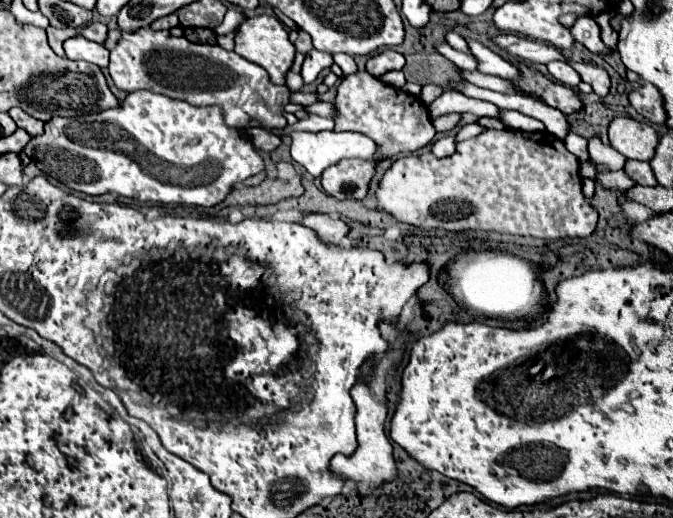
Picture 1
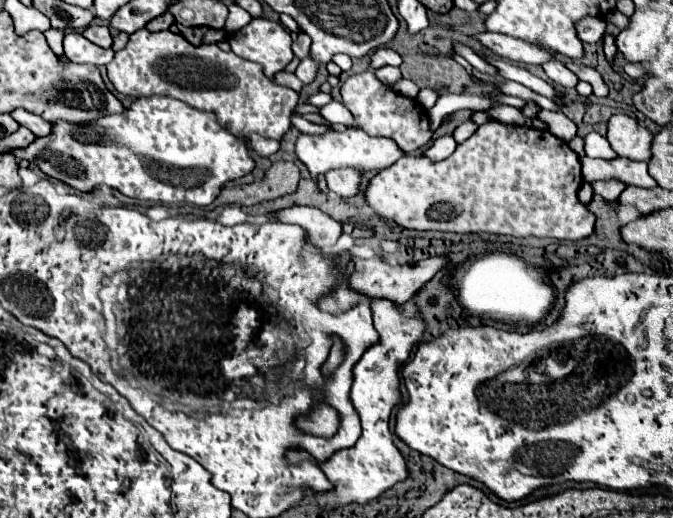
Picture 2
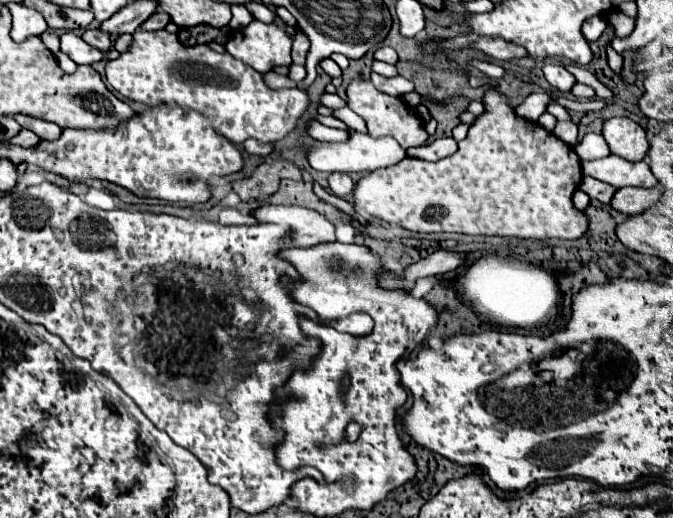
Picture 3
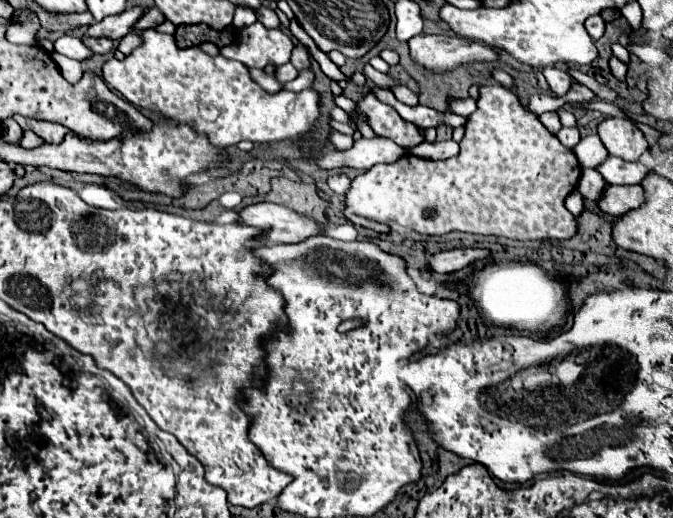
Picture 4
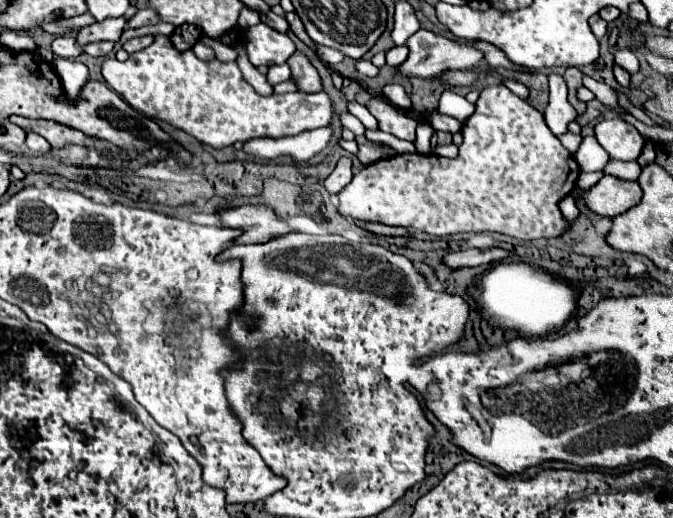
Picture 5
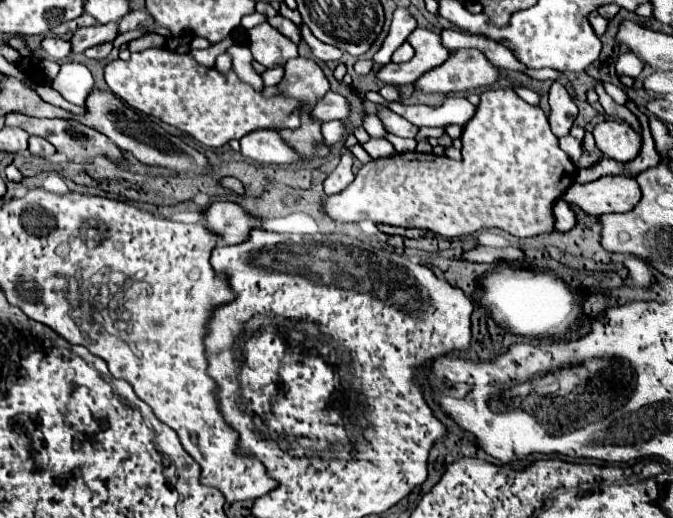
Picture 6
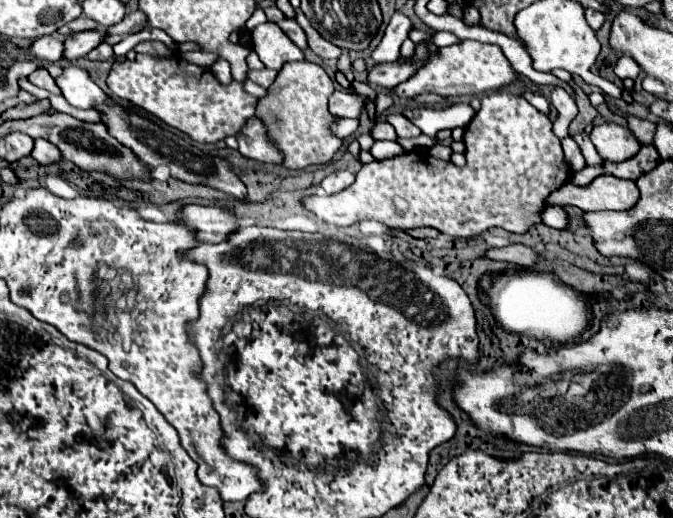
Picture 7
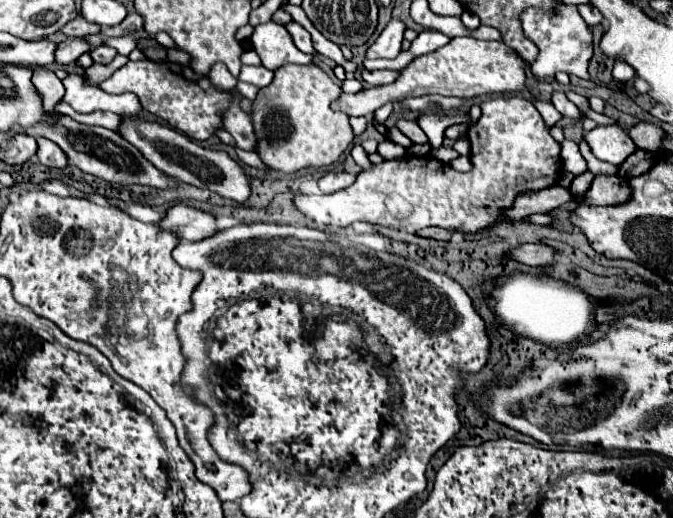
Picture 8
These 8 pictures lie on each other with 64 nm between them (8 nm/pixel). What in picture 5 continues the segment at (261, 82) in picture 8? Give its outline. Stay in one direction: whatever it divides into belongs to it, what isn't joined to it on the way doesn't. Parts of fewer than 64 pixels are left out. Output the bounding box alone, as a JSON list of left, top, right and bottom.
[268,64,292,84]

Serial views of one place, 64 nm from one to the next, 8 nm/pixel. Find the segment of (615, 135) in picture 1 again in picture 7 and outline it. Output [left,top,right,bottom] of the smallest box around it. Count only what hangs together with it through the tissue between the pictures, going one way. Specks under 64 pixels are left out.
[590,122,640,162]

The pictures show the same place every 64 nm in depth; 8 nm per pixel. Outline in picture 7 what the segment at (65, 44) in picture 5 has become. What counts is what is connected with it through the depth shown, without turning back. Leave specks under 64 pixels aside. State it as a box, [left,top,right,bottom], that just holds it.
[28,36,64,62]

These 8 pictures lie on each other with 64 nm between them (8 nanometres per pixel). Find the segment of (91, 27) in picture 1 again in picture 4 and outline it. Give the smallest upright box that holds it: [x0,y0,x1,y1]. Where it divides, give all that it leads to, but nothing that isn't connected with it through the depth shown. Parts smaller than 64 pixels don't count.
[82,36,112,54]

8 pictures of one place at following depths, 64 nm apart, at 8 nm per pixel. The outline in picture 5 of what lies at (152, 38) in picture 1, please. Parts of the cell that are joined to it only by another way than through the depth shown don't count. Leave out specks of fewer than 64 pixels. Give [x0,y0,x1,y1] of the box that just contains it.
[102,34,332,148]

